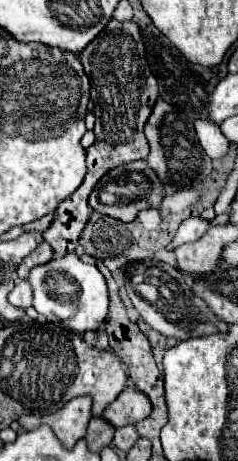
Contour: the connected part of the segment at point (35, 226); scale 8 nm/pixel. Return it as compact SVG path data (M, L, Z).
M46 214L46 216L42 216L40 220L34 220L34 222L26 224L26 226L24 226L24 230L36 230L36 232L44 232L44 230L48 230L48 226L52 224L52 220L54 220L54 214Z

